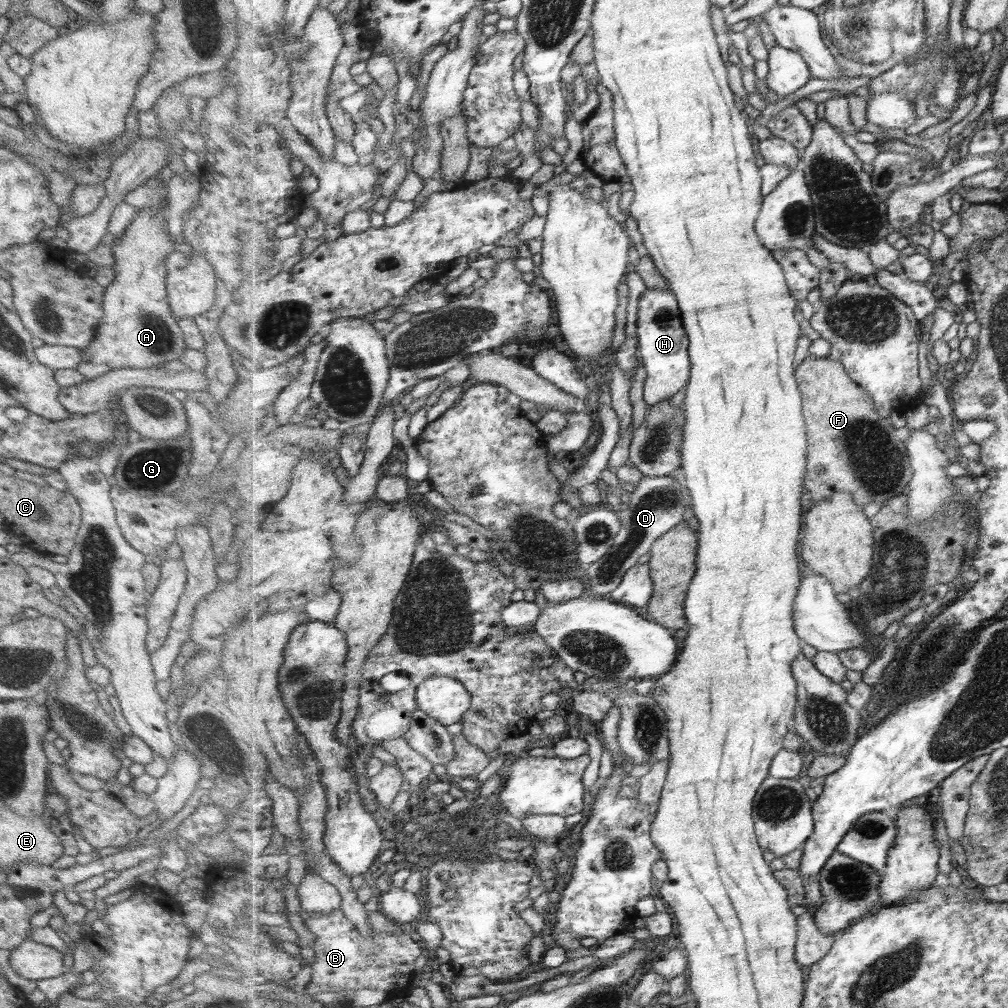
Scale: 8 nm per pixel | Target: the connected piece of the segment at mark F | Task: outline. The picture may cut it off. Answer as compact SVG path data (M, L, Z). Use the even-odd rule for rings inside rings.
M810 354L797 368L796 378L797 381L799 381L801 392L804 395L804 415L806 418L806 425L808 426L809 437L809 470L808 476L806 476L805 488L812 493L812 500L814 502L821 502L826 498L831 498L837 492L849 492L861 505L869 504L869 502L876 502L882 506L887 500L892 500L903 493L909 493L910 481L914 477L914 470L910 465L910 455L908 454L906 438L902 430L895 429L890 419L885 419L880 415L880 412L876 409L873 397L866 392L862 386L853 382L851 377L849 377L849 373L847 373L847 370L843 367L843 363L833 361L828 357L815 359L815 357Z

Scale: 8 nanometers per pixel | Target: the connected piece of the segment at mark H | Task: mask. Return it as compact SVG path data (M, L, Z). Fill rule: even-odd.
M647 290L638 302L636 336L640 361L643 364L646 380L643 399L647 406L656 405L662 400L677 394L691 380L692 363L689 355L690 340L684 327L683 316L675 294L667 290Z

